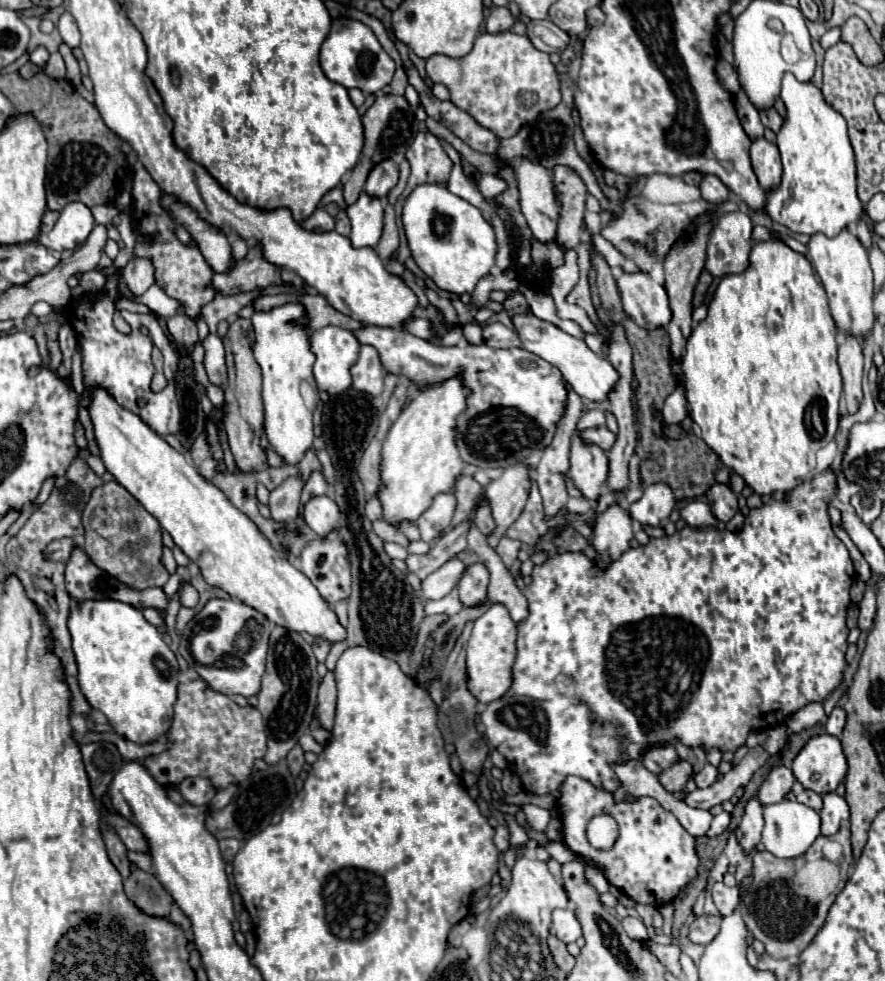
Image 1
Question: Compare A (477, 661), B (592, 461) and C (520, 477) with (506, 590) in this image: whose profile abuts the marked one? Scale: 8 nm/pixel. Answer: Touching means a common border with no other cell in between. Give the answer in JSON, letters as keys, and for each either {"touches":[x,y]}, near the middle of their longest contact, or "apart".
{"A":{"touches":[507,610]},"B":"apart","C":{"touches":[488,544]}}

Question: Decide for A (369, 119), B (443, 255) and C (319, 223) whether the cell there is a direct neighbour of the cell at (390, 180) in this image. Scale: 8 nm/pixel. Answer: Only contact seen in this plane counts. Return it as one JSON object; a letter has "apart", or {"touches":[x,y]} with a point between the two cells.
{"A":{"touches":[371,171]},"B":"apart","C":"apart"}

